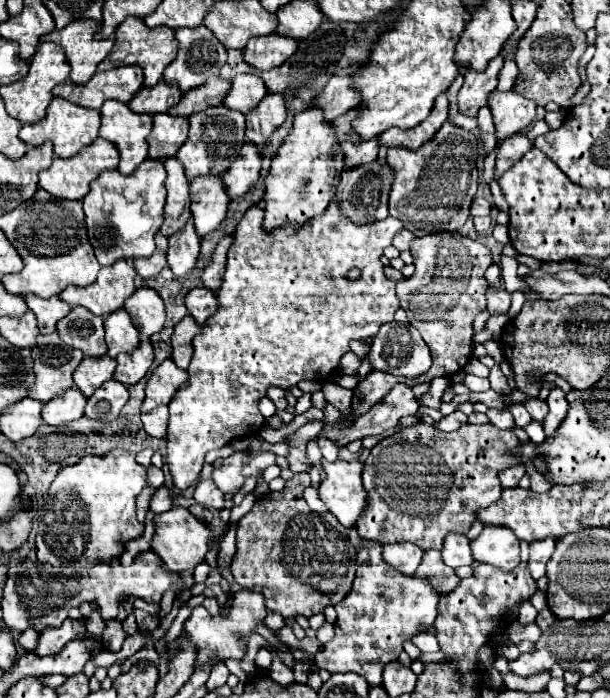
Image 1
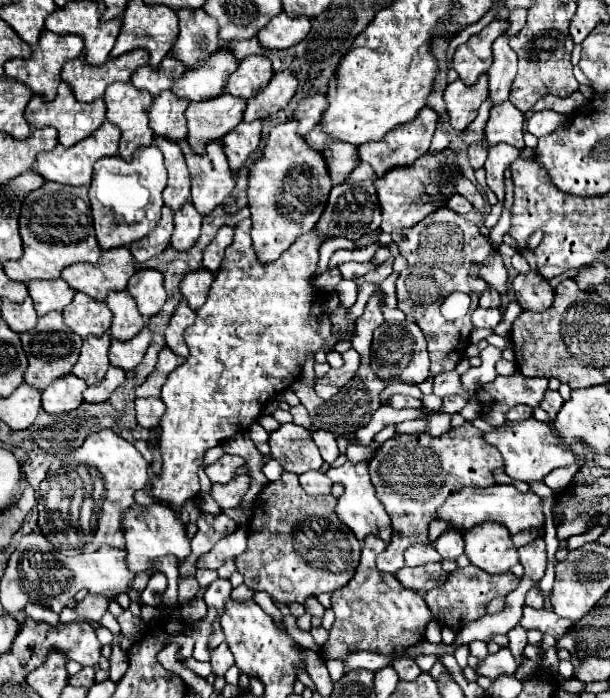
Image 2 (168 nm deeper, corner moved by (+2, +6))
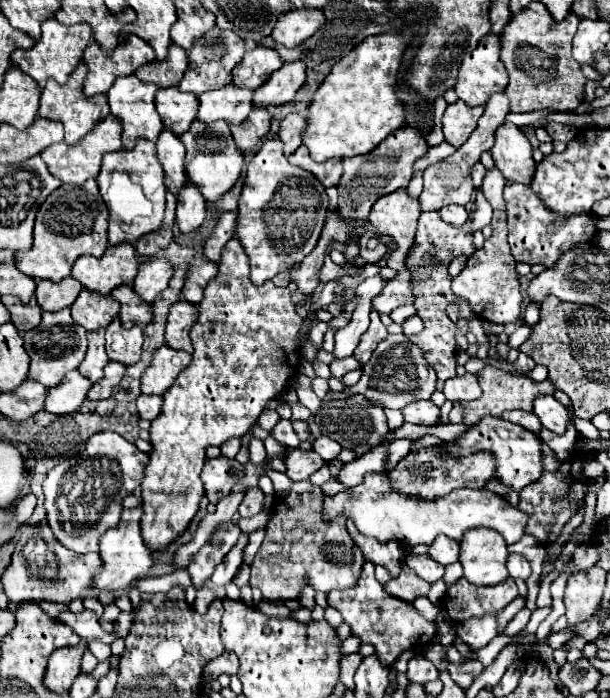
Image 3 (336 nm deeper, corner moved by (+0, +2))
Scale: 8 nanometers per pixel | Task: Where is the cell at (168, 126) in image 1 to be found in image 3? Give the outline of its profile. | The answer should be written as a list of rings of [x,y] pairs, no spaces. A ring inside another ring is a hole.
[[[161,88],[155,94],[155,108],[163,120],[163,126],[175,136],[189,130],[189,124],[197,116],[197,96],[181,92],[179,88]]]

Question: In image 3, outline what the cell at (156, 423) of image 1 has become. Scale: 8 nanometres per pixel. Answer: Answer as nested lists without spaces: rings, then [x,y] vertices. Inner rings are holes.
[[[141,394],[137,398],[137,410],[139,410],[139,416],[143,420],[155,420],[161,412],[161,404],[163,404],[163,396],[145,396]]]

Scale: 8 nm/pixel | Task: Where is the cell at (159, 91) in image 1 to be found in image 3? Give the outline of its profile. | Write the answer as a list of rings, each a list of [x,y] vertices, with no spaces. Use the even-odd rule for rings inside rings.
[[[175,44],[169,46],[169,54],[163,62],[153,60],[139,68],[135,76],[141,82],[147,84],[157,84],[159,88],[171,88],[181,82],[181,76],[185,74],[187,68],[187,52],[183,48],[177,48]]]

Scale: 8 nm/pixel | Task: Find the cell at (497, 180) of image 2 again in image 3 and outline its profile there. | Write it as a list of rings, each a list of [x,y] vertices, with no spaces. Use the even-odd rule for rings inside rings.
[[[497,166],[489,168],[481,188],[483,188],[487,202],[495,210],[493,220],[491,220],[493,236],[489,240],[485,240],[485,244],[479,250],[475,250],[475,254],[467,260],[461,274],[453,278],[453,292],[457,296],[465,298],[481,320],[489,320],[489,322],[497,322],[497,324],[517,322],[519,306],[521,306],[519,276],[517,276],[515,260],[511,256],[509,244],[507,244],[507,216],[505,216],[505,202],[503,202],[503,186],[505,186],[505,178],[501,176],[501,170]]]

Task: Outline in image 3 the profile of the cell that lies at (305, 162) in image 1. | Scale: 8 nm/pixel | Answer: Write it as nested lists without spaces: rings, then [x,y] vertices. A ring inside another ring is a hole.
[[[267,140],[247,166],[235,228],[251,262],[253,284],[263,284],[291,264],[301,262],[315,248],[327,212],[325,186],[313,174],[289,164],[283,154],[283,140]]]

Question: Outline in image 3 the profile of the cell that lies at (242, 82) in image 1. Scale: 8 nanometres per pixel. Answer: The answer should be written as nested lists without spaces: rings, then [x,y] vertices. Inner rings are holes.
[[[255,46],[253,50],[249,50],[245,54],[241,64],[237,64],[237,68],[233,68],[233,84],[237,88],[257,90],[281,66],[283,66],[283,62],[275,50]]]

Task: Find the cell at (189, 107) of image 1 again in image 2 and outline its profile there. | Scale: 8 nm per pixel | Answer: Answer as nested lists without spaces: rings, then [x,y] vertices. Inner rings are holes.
[[[227,46],[211,56],[211,60],[201,60],[195,68],[187,68],[179,80],[173,84],[173,92],[187,100],[209,100],[223,94],[229,76],[235,72],[239,60]]]

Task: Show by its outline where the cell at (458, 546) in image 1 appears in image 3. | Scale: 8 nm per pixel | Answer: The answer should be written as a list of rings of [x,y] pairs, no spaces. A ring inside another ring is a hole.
[[[437,536],[437,540],[429,546],[429,556],[443,566],[453,564],[459,560],[459,542],[449,540],[447,536]]]

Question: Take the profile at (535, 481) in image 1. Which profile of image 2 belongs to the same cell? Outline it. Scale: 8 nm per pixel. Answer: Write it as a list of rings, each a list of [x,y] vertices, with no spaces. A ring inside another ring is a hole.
[[[577,464],[571,466],[557,468],[549,473],[543,482],[551,488],[555,493],[564,492],[572,483],[574,475],[579,470]]]

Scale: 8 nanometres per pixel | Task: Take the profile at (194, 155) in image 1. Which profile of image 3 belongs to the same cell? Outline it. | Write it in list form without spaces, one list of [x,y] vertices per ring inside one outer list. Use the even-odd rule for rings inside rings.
[[[233,84],[205,92],[199,96],[199,112],[197,120],[203,124],[211,124],[217,120],[225,120],[227,124],[241,124],[245,116],[251,112],[251,98],[253,92],[235,88]]]

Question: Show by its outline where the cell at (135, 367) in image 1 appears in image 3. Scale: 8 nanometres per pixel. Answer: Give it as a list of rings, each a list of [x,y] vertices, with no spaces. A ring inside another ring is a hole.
[[[115,318],[107,326],[105,338],[107,338],[107,356],[113,362],[121,362],[125,366],[139,362],[141,346],[143,346],[143,340],[145,340],[145,334],[139,326],[125,330],[125,328],[121,328],[119,318]]]

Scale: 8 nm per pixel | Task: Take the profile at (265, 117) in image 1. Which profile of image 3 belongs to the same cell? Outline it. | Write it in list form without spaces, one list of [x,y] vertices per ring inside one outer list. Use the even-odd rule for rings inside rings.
[[[301,60],[283,64],[273,76],[253,92],[253,108],[275,108],[291,102],[297,90],[305,84],[305,64]]]

